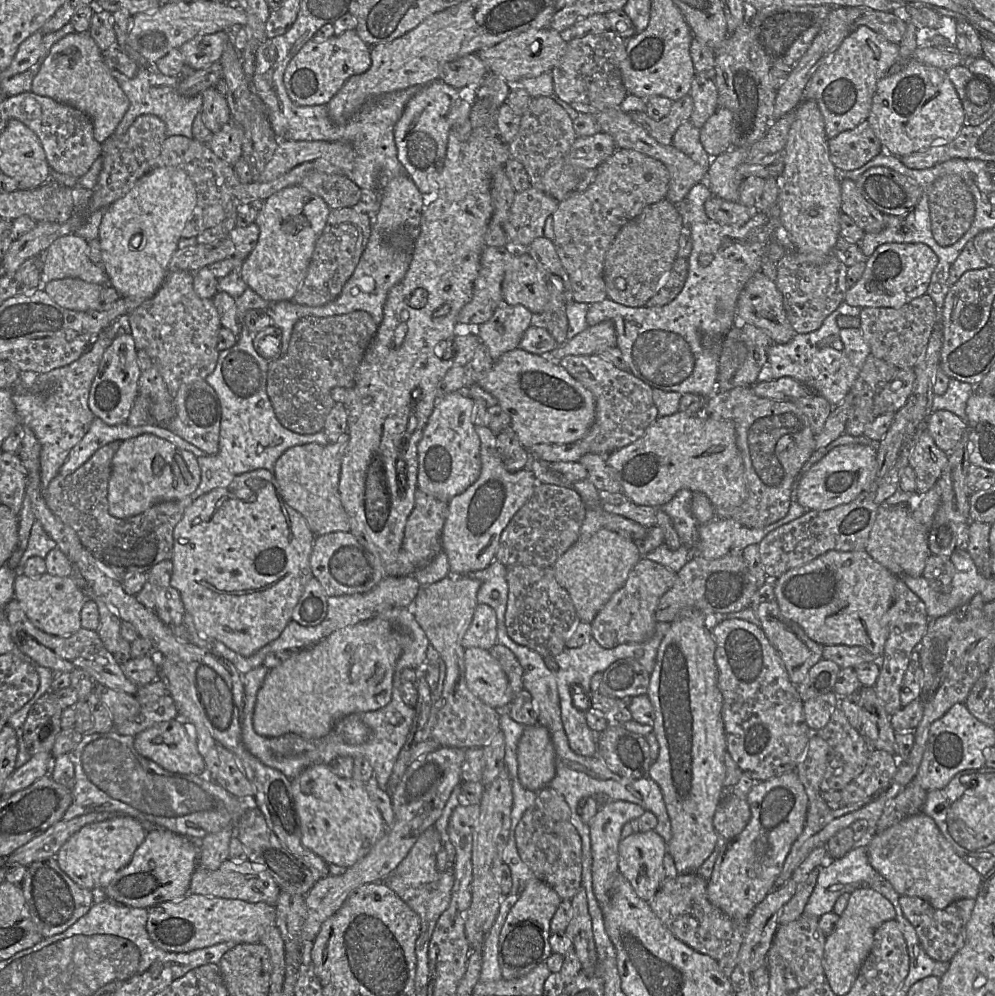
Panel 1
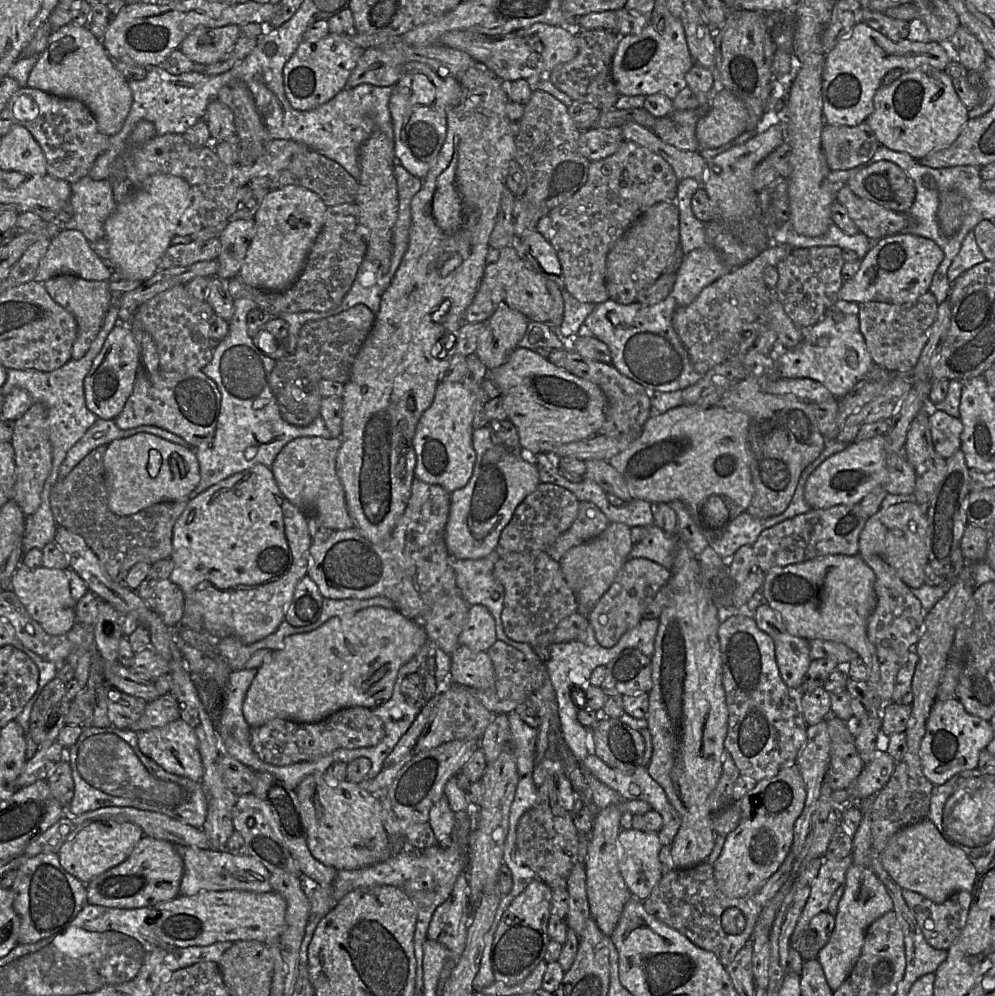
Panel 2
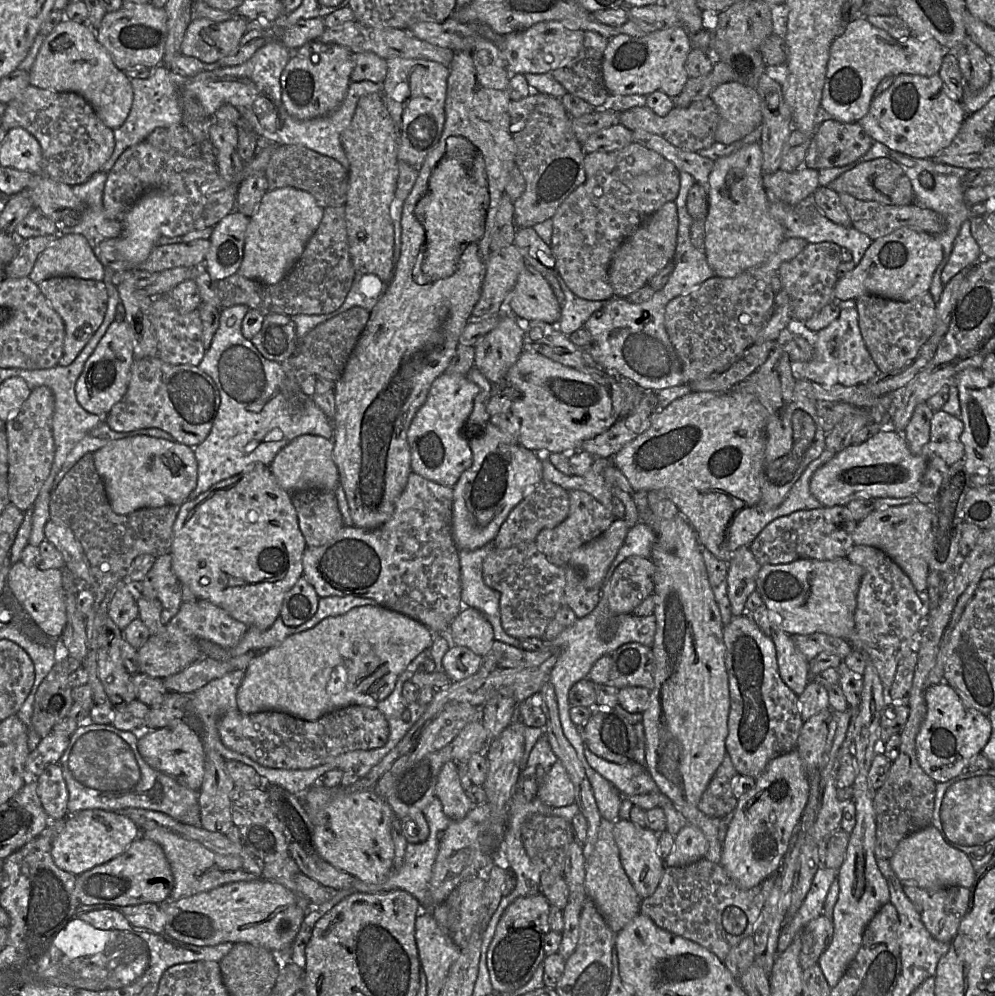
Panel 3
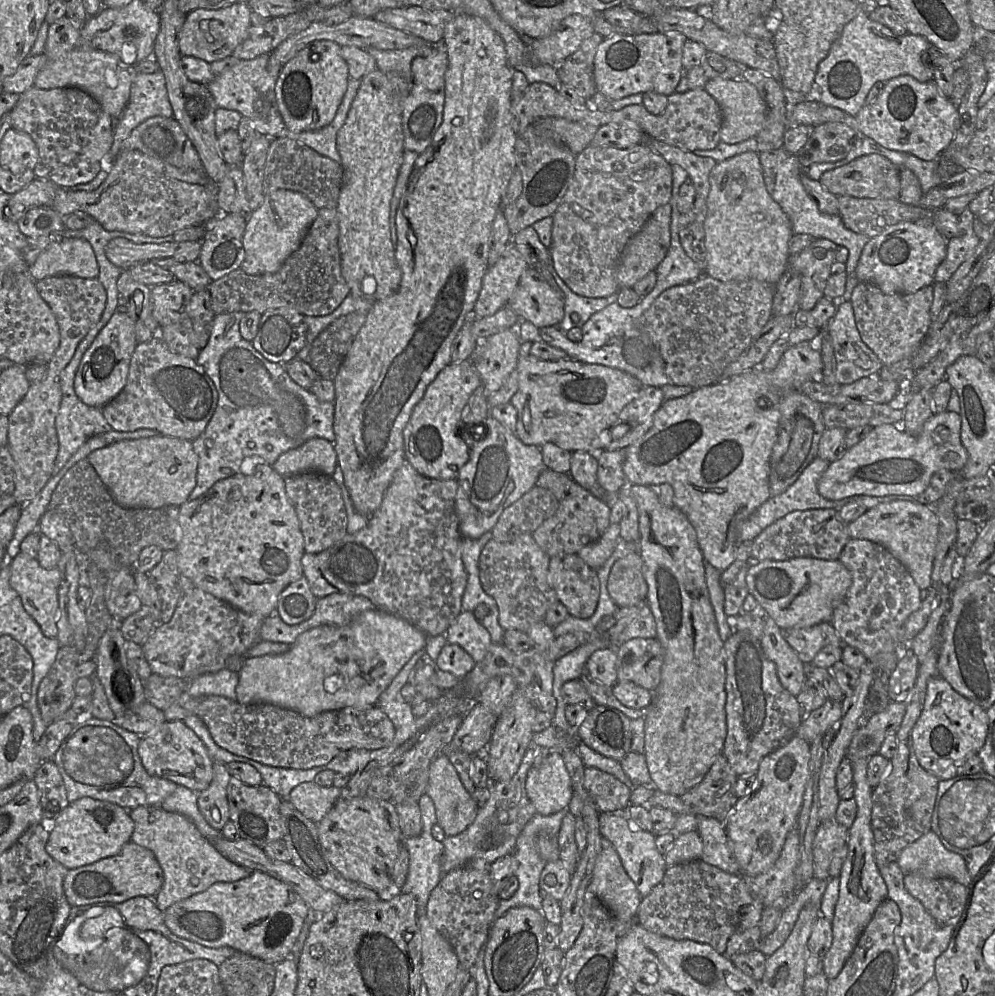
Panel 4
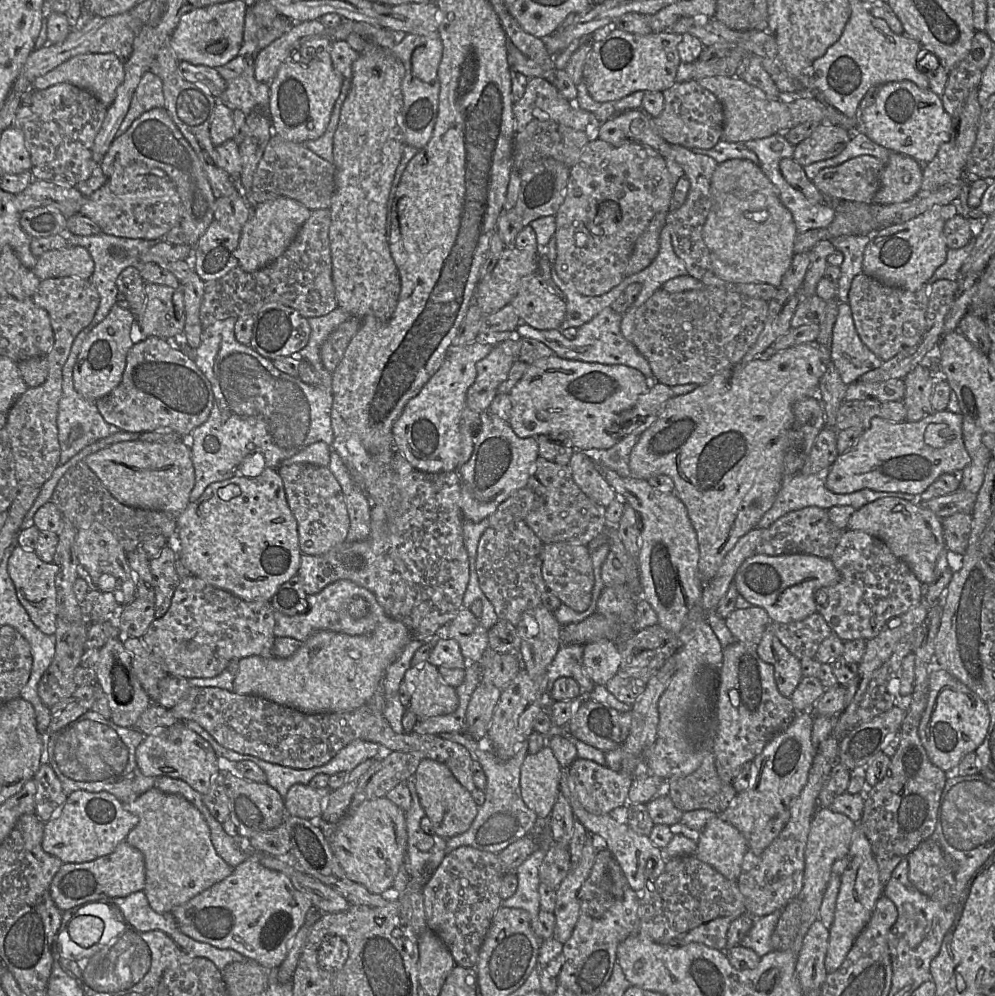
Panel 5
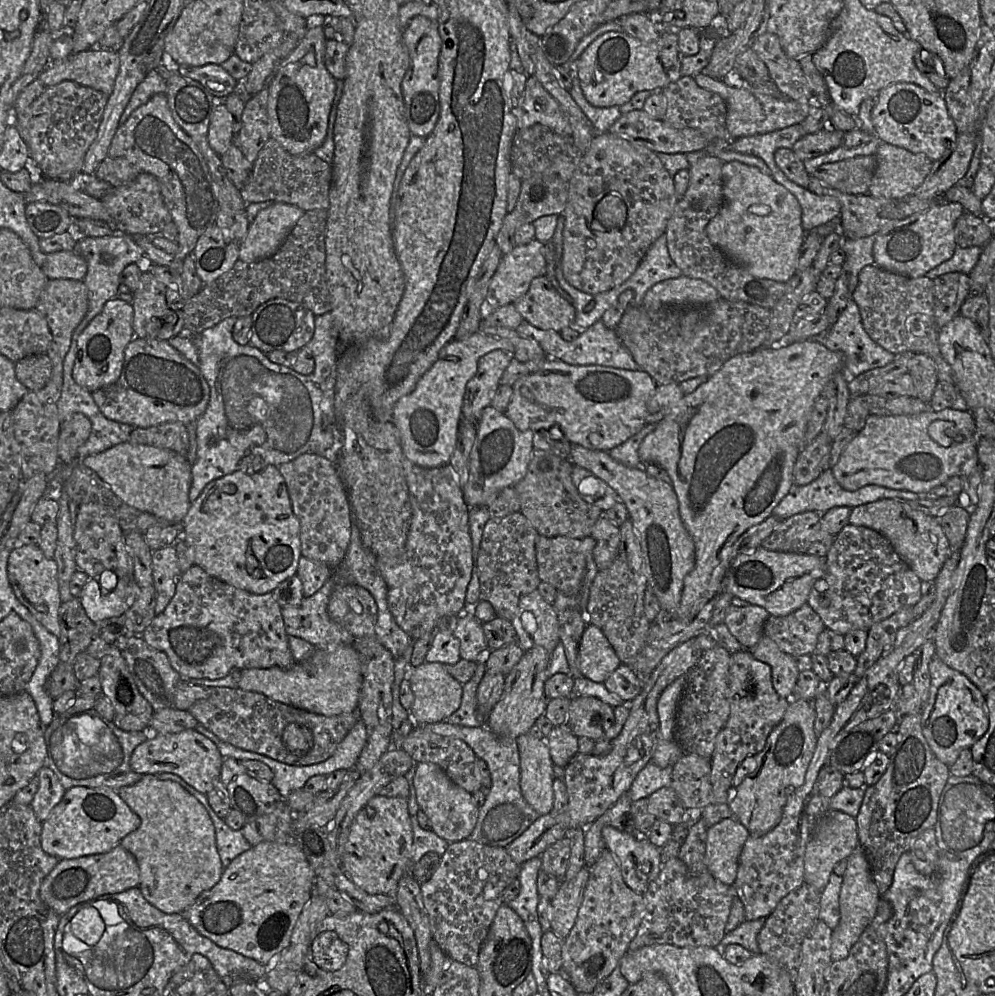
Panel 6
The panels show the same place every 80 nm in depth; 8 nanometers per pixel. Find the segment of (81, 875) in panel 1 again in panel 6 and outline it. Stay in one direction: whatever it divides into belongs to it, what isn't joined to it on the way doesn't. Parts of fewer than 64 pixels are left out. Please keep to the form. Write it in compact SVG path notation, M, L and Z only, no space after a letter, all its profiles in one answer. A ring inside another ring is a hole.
M76 786L65 791L61 801L42 823L41 847L59 859L102 854L140 826L140 817L110 787Z

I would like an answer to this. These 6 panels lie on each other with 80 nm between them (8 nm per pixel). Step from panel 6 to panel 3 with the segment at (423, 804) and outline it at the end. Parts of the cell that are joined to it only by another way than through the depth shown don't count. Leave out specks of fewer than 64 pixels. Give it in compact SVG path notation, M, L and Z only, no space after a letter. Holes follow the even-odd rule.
M446 762L437 778L435 797L442 804L444 814L452 821L463 819L474 807L463 789L455 762Z

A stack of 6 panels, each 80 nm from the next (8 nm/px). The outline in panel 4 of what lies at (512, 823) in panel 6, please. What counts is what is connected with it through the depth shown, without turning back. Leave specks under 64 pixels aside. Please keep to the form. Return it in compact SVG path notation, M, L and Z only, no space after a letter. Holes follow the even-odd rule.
M515 775L508 782L495 782L489 779L487 785L489 798L478 808L473 822L463 832L443 839L442 875L475 859L482 859L492 864L498 858L513 853L518 836L527 822L536 814L533 804L527 797L525 787L522 788L521 793L510 790L514 779Z

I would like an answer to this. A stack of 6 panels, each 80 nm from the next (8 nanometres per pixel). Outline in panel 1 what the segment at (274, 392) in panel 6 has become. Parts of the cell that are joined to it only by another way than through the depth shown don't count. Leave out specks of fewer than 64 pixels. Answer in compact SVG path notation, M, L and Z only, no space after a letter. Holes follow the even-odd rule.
M248 288L235 299L238 319L242 330L236 344L219 354L215 370L205 379L218 395L221 406L219 451L214 455L198 457L201 480L190 495L194 501L218 487L225 487L238 475L256 469L267 469L274 473L277 460L290 447L307 443L326 445L330 443L324 430L315 434L299 434L284 427L278 420L267 393L267 375L270 361L258 354L253 336L244 324L249 310L267 310L271 303Z

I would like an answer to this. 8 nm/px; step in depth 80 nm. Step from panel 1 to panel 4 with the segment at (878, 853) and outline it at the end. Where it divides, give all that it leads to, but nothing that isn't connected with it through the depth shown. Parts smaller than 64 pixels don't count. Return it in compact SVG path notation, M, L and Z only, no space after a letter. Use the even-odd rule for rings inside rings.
M932 830L904 848L897 862L904 876L918 873L928 878L951 878L964 886L973 880L964 858L947 850Z

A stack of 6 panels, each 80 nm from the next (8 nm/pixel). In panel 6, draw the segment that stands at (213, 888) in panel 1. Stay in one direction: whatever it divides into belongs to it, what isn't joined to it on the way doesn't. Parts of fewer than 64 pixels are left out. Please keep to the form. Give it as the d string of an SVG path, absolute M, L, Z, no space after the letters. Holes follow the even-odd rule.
M154 774L143 775L135 784L119 788L117 793L141 820L140 826L119 843L136 858L138 888L160 911L182 914L201 893L219 882L224 870L208 812L182 785L158 779Z

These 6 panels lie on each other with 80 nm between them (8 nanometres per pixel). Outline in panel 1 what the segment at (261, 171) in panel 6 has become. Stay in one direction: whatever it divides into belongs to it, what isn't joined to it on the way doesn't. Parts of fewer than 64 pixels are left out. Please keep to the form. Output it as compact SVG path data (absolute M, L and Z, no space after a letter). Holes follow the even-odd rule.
M311 173L299 186L323 198L331 209L353 207L363 194L363 190L343 173Z

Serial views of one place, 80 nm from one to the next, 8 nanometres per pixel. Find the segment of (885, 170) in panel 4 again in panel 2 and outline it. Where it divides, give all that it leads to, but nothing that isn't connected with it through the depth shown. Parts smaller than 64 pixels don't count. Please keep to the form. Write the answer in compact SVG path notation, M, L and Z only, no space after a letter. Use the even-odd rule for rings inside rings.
M886 160L861 169L845 184L860 198L900 213L910 210L916 194L913 180Z

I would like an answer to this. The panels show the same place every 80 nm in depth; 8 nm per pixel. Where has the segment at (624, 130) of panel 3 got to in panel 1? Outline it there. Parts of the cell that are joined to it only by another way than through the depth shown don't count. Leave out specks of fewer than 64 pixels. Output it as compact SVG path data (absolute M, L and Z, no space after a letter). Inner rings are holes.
M599 131L593 135L576 137L567 153L566 162L577 167L595 169L616 149L613 138Z

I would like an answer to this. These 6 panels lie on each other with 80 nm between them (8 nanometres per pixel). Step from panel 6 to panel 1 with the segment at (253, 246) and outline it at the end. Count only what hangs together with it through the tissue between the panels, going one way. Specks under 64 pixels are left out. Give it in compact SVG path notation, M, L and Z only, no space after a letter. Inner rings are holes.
M299 185L286 187L264 200L255 220L260 229L258 242L239 269L248 288L270 303L292 300L307 276L317 240L326 226L330 212L331 208L323 198Z

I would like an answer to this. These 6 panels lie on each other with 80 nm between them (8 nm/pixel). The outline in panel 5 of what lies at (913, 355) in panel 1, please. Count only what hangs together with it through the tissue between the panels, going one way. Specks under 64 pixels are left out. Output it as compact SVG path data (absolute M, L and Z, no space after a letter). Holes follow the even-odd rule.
M865 274L856 275L849 291L849 305L856 331L861 341L883 362L889 360L905 347L913 346L921 339L926 326L926 310L931 292L931 284L925 283L915 291L887 286Z

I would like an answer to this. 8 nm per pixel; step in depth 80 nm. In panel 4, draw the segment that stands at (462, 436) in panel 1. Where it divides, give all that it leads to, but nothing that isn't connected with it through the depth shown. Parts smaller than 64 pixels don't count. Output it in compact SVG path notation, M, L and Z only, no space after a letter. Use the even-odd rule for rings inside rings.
M471 359L460 363L451 362L427 387L423 398L416 404L404 429L406 460L422 475L434 479L457 479L459 470L470 457L470 448L459 435L462 412L472 393L481 385L480 375Z

